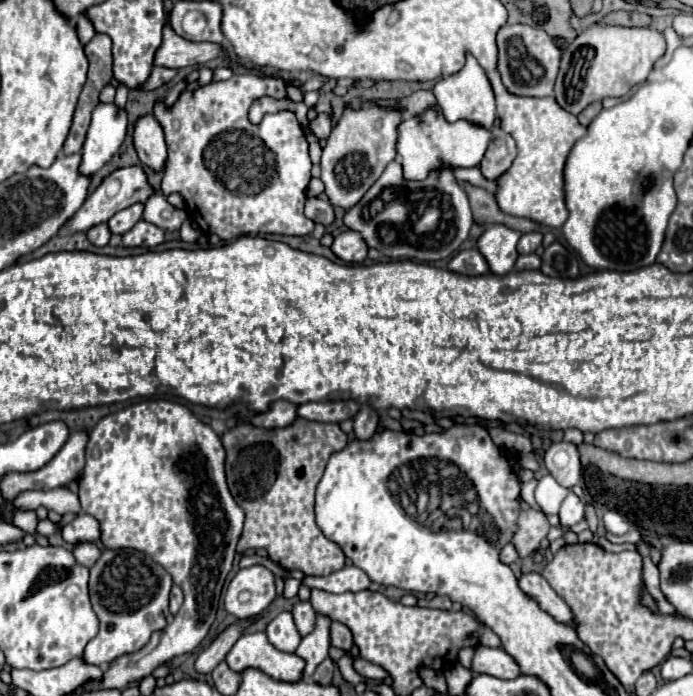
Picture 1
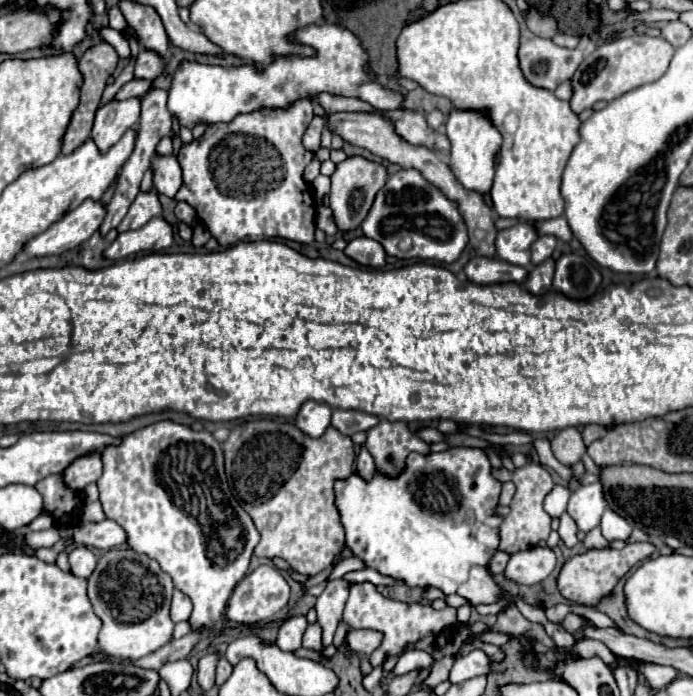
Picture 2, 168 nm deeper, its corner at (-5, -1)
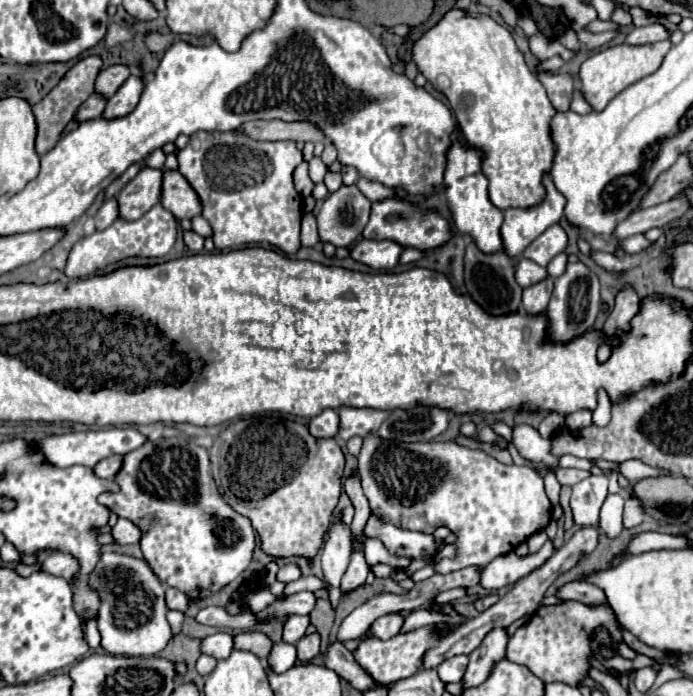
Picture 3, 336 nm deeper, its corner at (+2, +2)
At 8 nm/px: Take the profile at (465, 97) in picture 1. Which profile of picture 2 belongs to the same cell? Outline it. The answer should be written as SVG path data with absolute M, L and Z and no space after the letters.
M453 108L447 118L445 126L447 138L451 140L451 154L449 154L449 166L455 172L457 180L467 188L467 190L477 190L487 196L487 204L491 206L489 200L489 190L491 182L495 176L495 152L501 148L501 134L495 130L495 124L491 122L489 110L459 110Z

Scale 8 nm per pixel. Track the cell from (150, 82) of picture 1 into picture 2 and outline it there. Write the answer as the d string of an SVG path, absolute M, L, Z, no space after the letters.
M133 78L131 82L127 82L127 84L125 84L117 94L115 94L115 98L117 98L117 100L125 100L125 98L133 98L133 96L141 98L143 94L147 94L149 88L151 88L151 80Z

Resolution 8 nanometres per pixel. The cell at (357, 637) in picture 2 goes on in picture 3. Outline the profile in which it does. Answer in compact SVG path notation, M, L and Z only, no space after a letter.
M400 613L384 615L384 617L374 621L374 625L368 631L368 635L376 635L380 639L390 639L390 637L394 637L402 629L402 625L404 625L404 617Z

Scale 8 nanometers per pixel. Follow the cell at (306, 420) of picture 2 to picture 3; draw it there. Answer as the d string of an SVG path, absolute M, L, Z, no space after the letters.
M324 409L318 417L312 417L308 423L308 429L314 437L322 437L322 439L332 439L338 435L338 427L340 427L340 417L334 409Z

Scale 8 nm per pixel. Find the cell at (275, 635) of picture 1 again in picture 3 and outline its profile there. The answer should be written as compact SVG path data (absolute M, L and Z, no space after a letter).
M292 615L284 623L284 637L282 637L282 641L286 641L286 643L298 643L304 637L304 633L306 633L306 629L308 629L310 623L312 623L310 615Z

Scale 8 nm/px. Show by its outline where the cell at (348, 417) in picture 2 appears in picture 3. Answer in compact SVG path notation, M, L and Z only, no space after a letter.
M340 407L340 431L338 437L348 441L354 435L366 437L370 433L376 433L378 427L388 417L386 411L380 409L356 409L356 407Z

